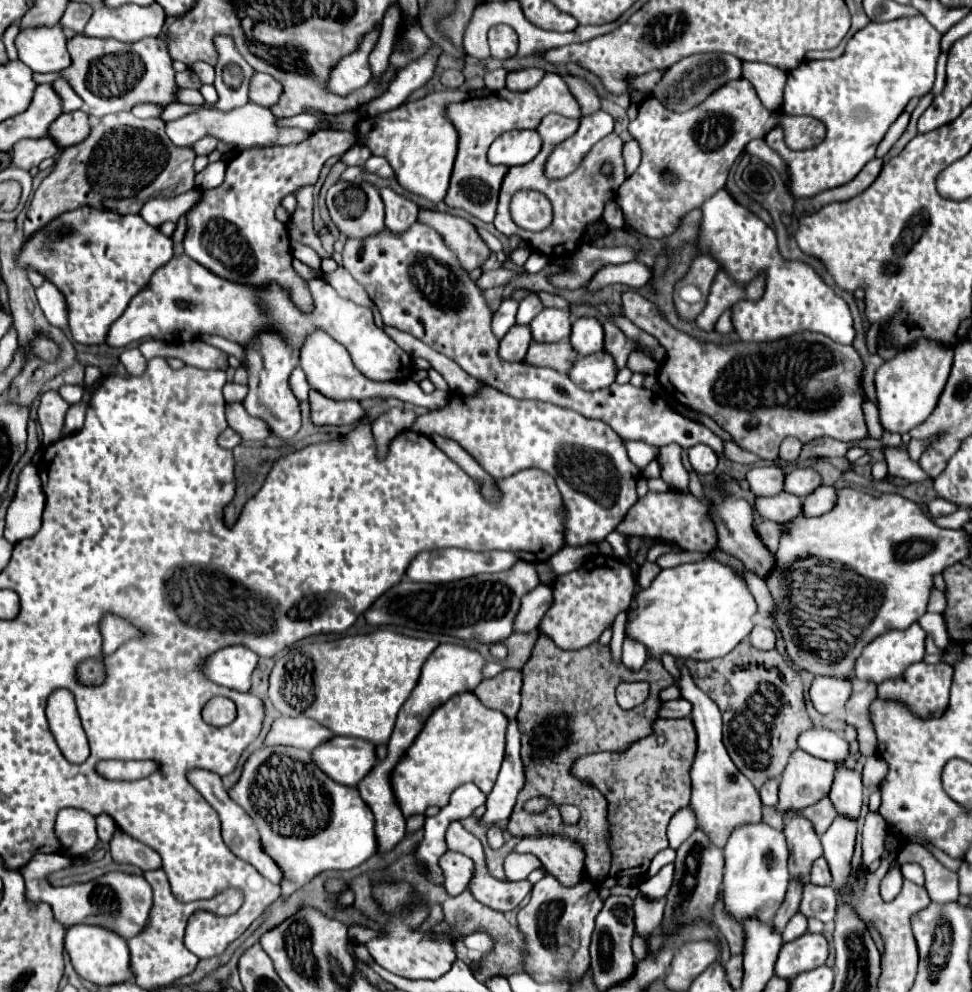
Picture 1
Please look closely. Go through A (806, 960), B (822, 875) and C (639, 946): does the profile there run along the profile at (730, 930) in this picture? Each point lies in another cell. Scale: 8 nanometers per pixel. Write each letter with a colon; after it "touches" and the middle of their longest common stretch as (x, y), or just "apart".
A: apart
B: apart
C: apart

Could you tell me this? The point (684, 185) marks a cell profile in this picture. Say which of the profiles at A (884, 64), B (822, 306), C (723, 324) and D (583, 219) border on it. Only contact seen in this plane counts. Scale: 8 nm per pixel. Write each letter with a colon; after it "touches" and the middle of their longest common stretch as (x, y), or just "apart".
A: touches (798, 116)
B: touches (711, 195)
C: apart
D: touches (619, 187)

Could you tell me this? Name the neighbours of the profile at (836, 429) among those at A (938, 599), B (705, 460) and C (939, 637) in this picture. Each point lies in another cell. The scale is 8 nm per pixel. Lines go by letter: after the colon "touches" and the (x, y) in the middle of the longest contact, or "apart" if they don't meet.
A: apart
B: apart
C: apart

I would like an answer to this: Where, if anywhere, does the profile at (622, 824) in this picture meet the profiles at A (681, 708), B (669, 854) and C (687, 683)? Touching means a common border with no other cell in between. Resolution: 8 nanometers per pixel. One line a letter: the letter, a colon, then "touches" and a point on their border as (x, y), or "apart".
A: touches (674, 718)
B: touches (652, 859)
C: touches (693, 759)

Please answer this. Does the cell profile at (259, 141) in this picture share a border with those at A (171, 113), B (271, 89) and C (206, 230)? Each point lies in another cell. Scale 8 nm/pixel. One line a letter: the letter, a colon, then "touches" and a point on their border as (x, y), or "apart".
A: touches (182, 116)
B: touches (260, 105)
C: touches (274, 146)

